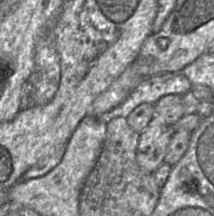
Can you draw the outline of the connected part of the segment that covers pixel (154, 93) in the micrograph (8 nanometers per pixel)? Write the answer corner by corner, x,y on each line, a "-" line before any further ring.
182,73
147,78
130,93
123,103
98,118
106,123
116,117
127,118
141,104
155,104
167,95
184,95
191,90
192,85
193,83

